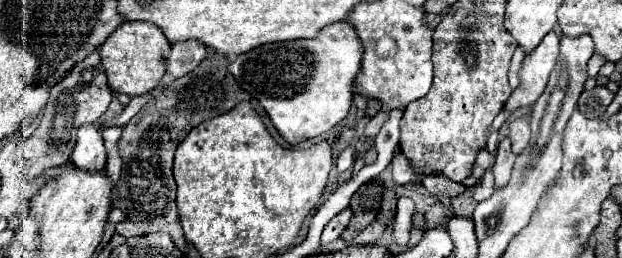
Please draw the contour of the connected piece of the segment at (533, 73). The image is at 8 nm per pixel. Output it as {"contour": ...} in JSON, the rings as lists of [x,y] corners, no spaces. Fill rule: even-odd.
{"contour":[[[551,31],[537,45],[535,53],[525,55],[521,71],[519,71],[521,85],[511,93],[511,97],[505,105],[505,111],[501,111],[494,119],[489,130],[490,133],[497,131],[502,126],[513,109],[533,105],[539,99],[539,95],[543,93],[543,89],[547,85],[549,73],[553,71],[553,67],[557,63],[557,55],[559,55],[559,37]]]}

